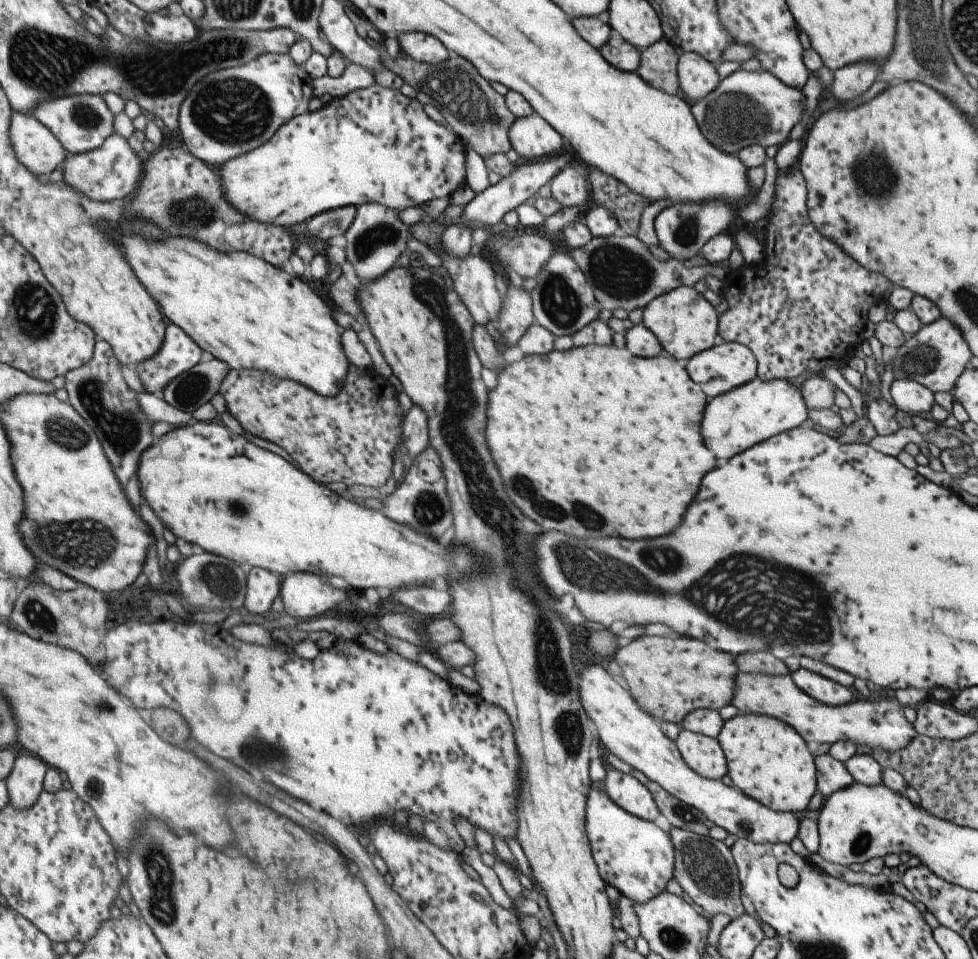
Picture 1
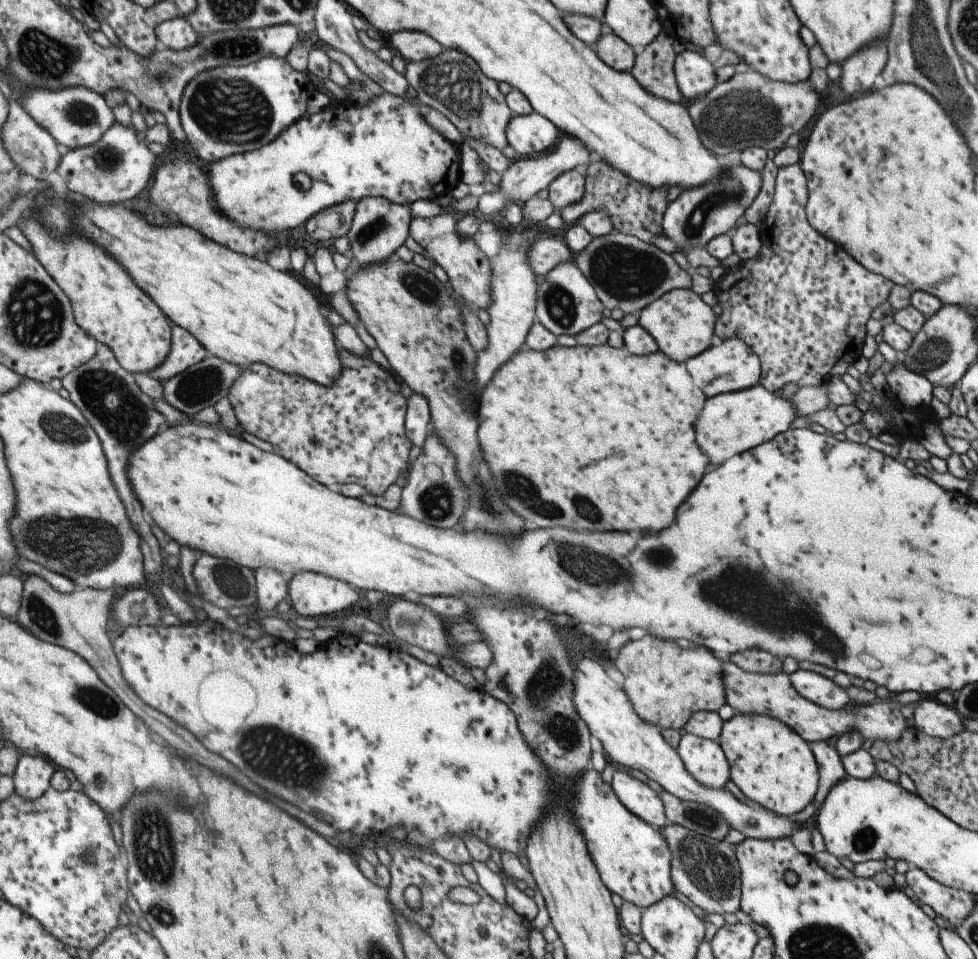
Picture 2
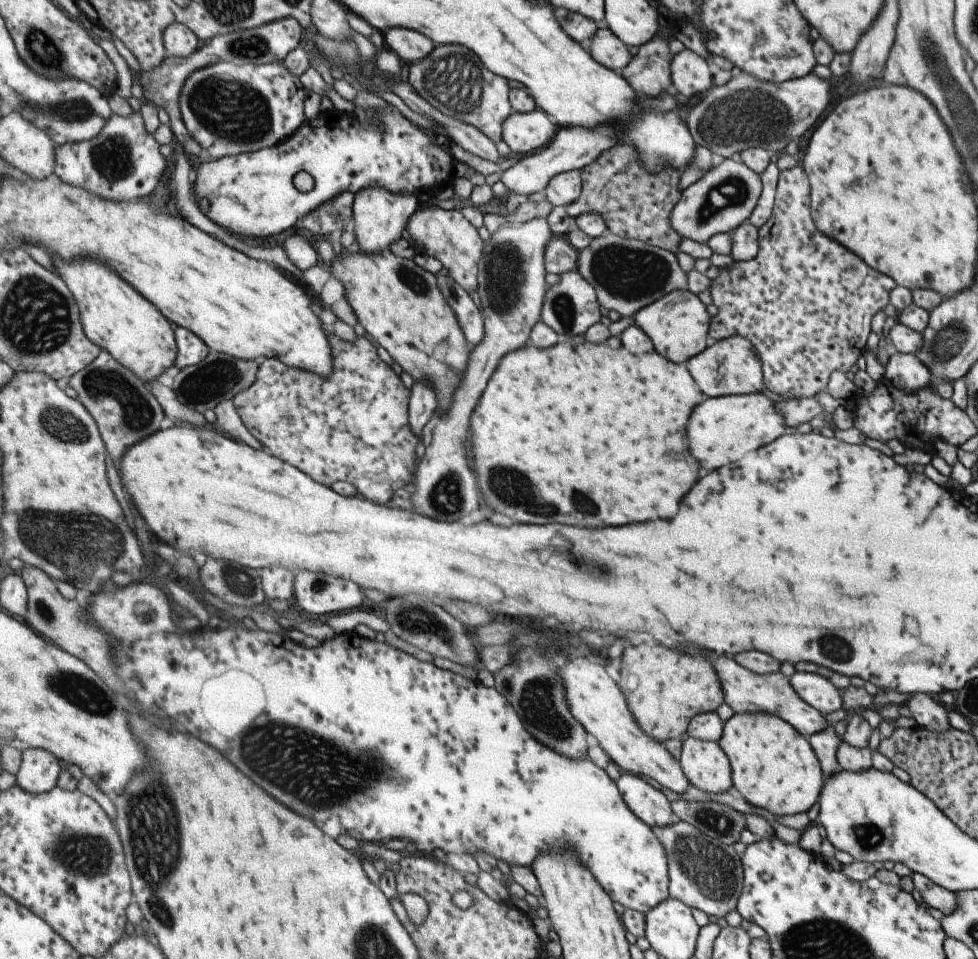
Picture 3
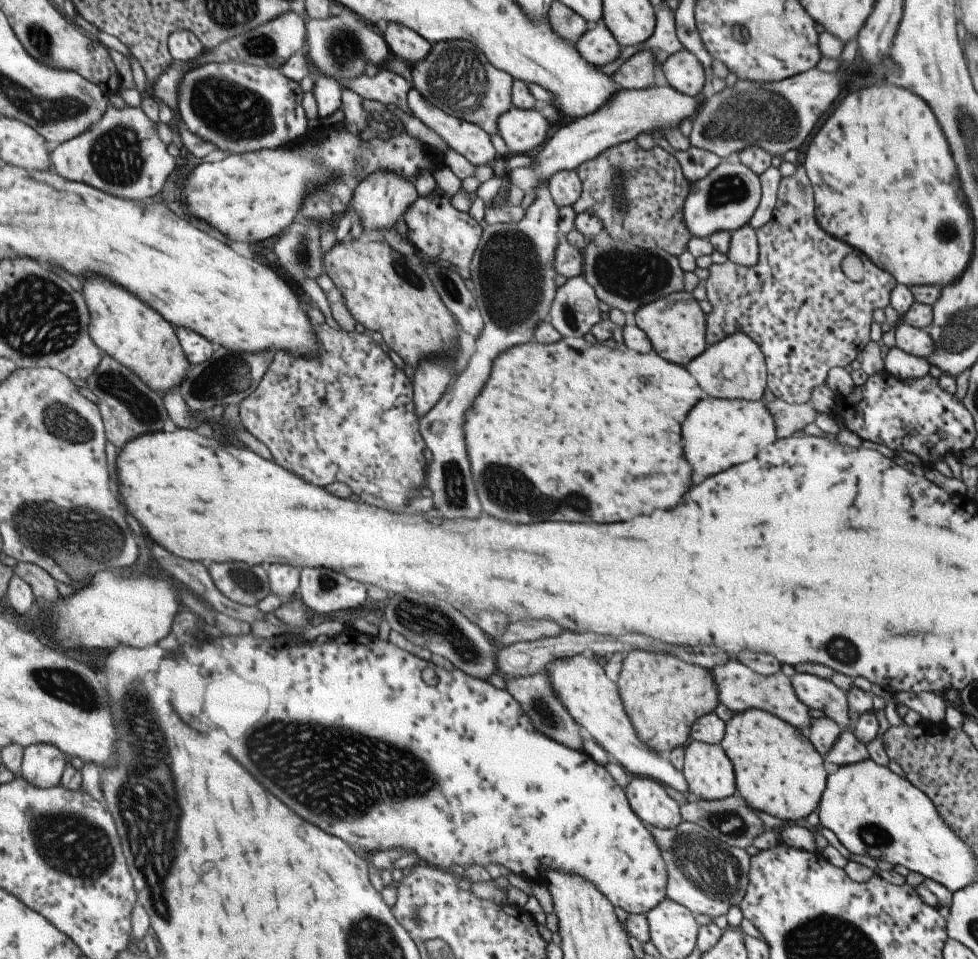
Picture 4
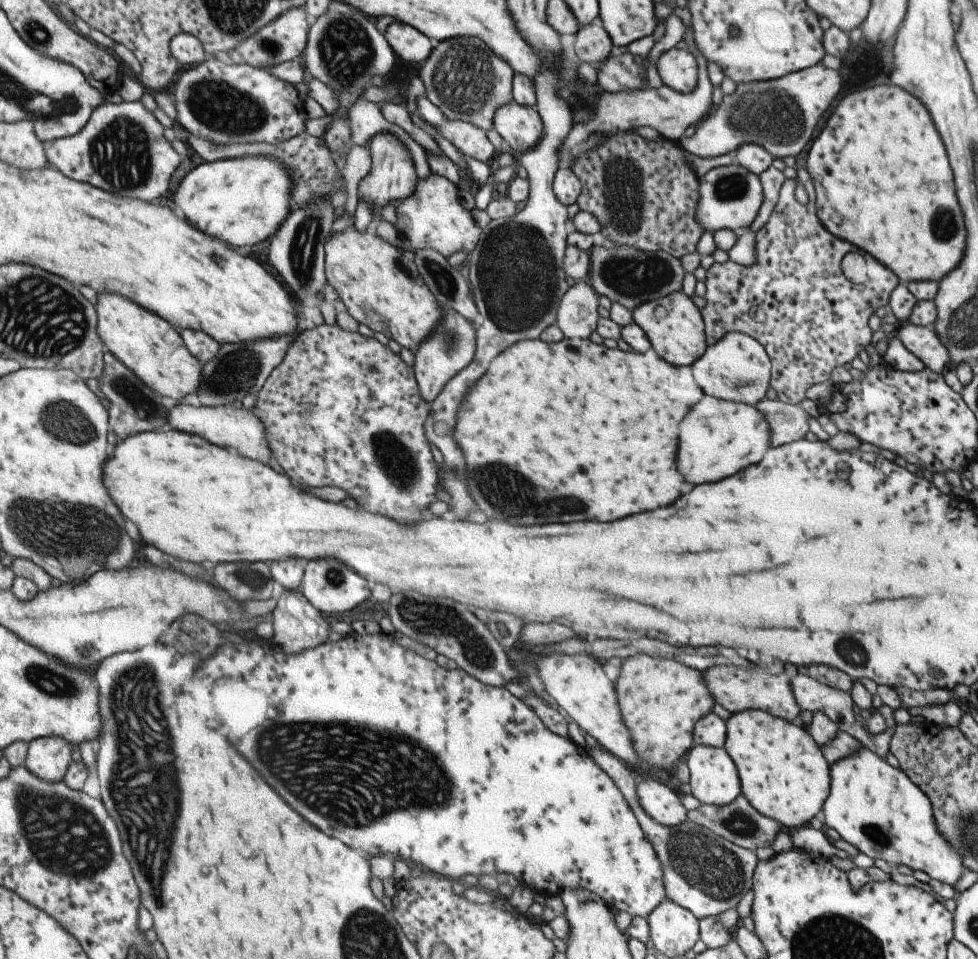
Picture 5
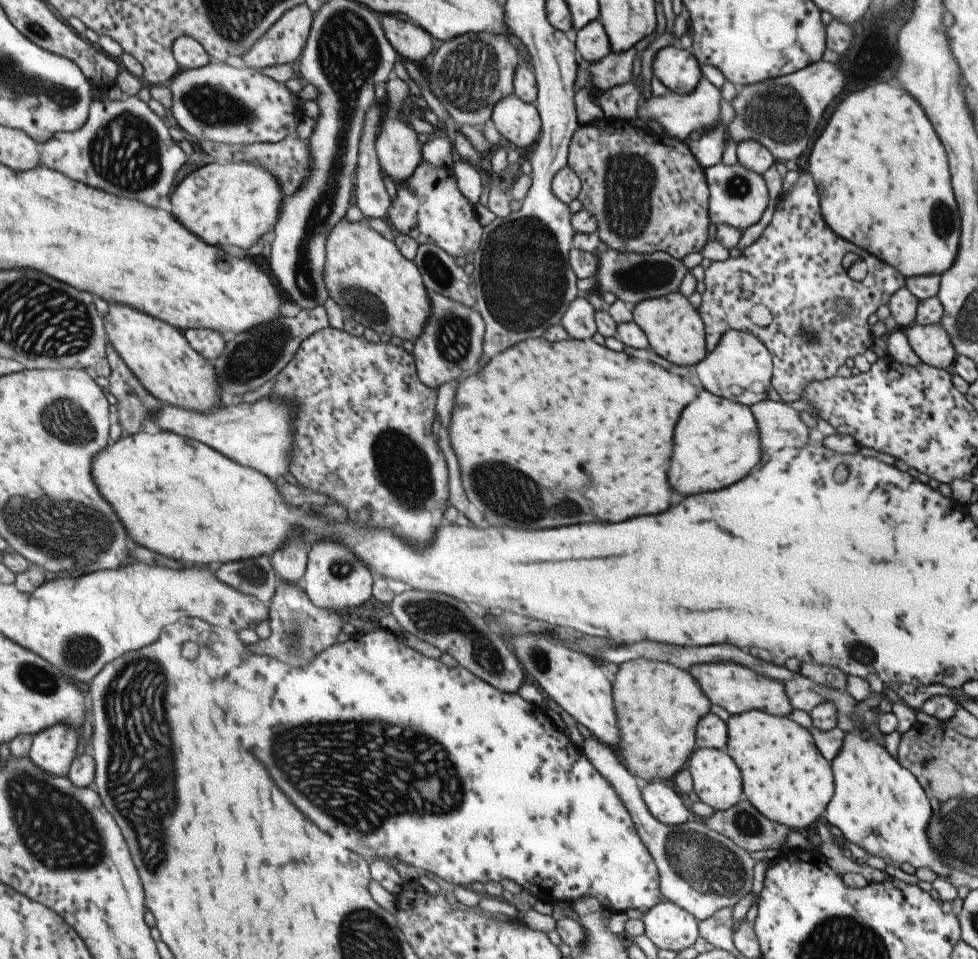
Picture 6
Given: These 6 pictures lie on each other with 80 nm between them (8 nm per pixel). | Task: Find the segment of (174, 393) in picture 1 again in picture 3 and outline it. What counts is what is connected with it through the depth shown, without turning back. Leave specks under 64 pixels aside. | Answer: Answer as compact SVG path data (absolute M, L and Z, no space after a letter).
M209 350L201 362L179 370L179 373L173 377L171 389L183 406L203 414L205 410L213 410L220 402L231 401L239 392L249 388L255 381L258 369L259 366L253 360L249 362L235 359Z

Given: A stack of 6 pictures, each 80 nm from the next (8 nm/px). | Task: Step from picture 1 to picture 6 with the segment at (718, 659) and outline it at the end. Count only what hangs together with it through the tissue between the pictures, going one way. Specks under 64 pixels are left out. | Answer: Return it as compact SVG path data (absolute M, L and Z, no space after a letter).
M636 658L619 663L614 675L612 701L620 734L614 752L621 766L640 786L675 776L695 749L694 730L711 705L707 697L692 675L669 663Z

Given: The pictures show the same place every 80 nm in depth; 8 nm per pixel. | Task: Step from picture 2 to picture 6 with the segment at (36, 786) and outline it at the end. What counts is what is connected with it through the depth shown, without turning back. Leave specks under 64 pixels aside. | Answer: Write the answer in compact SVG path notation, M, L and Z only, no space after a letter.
M61 723L40 730L32 736L28 759L46 773L63 776L75 758L79 735L75 729Z

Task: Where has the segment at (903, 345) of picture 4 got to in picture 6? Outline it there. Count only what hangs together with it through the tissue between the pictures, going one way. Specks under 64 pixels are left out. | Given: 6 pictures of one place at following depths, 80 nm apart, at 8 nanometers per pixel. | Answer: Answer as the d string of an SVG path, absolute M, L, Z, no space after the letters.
M911 324L904 330L910 349L920 362L938 369L951 369L957 355L949 335L939 324Z

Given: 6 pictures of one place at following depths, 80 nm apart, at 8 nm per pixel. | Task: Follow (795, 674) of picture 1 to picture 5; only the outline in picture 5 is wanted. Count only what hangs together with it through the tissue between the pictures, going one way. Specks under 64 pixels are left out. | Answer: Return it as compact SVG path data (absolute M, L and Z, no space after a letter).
M797 673L789 679L789 686L800 710L811 710L824 712L835 724L839 731L846 732L863 747L867 747L872 750L875 754L878 754L881 758L885 758L885 754L888 752L888 746L890 745L890 740L892 734L895 732L897 725L905 725L910 723L911 716L909 715L907 709L900 706L899 708L893 710L892 717L894 721L893 726L888 726L882 733L871 734L865 730L864 726L861 724L860 718L856 717L853 711L851 711L851 706L853 704L849 693L843 692L842 690L828 687L824 683L817 682L804 674Z

